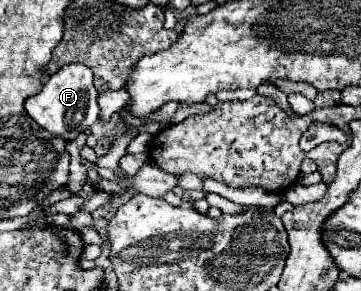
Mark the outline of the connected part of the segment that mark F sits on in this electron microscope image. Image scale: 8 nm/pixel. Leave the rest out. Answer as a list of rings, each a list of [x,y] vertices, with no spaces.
[[[70,63],[50,75],[44,83],[42,91],[28,97],[24,103],[24,111],[48,133],[62,137],[64,141],[74,141],[80,133],[86,133],[90,125],[98,119],[98,91],[92,85],[92,71],[80,63]]]

